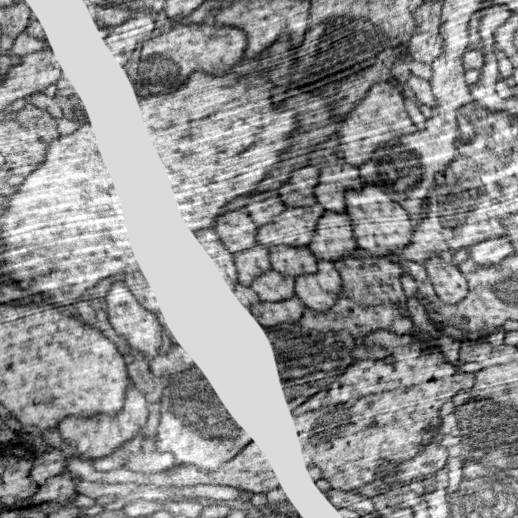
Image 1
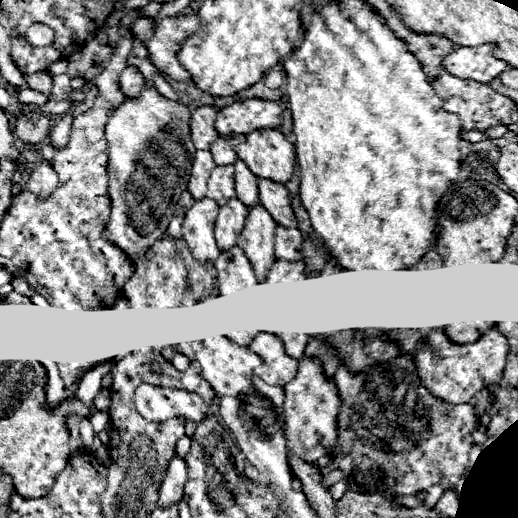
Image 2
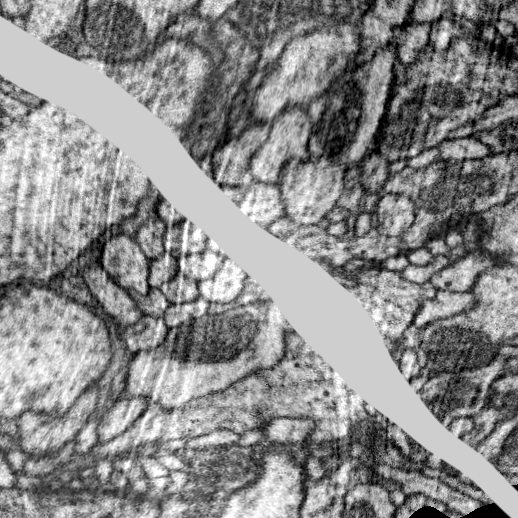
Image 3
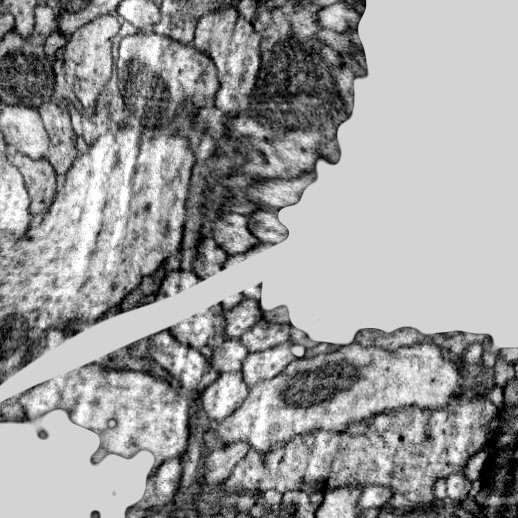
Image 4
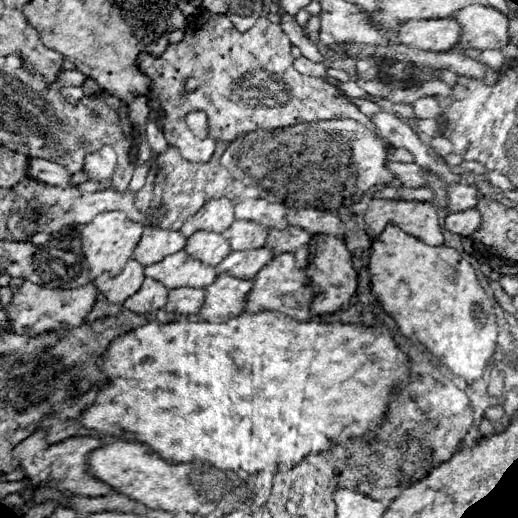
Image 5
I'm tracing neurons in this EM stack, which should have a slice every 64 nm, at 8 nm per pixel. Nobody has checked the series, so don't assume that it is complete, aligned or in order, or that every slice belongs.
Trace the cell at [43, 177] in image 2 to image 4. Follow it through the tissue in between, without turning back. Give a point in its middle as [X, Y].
[374, 497]

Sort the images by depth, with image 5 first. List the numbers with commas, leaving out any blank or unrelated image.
5, 1, 2, 3, 4

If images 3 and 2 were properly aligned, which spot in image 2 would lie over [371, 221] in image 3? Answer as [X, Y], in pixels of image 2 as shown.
[158, 382]

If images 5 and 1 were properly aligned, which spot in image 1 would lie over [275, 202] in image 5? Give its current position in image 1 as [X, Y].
[274, 325]

